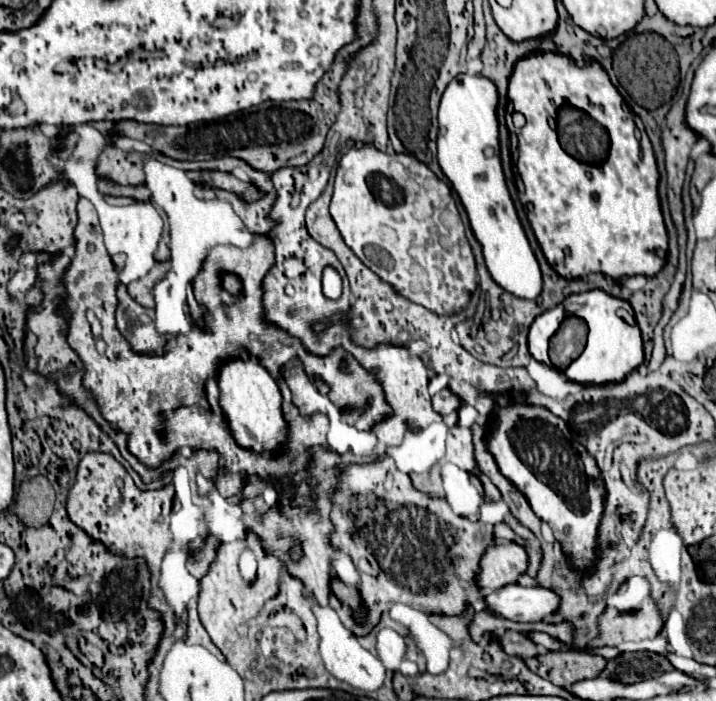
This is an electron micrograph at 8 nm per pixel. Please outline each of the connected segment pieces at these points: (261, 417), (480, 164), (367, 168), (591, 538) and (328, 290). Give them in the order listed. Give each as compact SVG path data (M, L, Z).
M252 359L232 361L220 367L218 403L240 447L246 447L258 453L268 453L282 445L286 437L286 421L282 417L280 401L282 401L282 395L278 385L270 377L270 373L258 363L252 363Z
M466 73L454 77L438 109L438 163L468 213L492 279L516 297L536 299L542 291L542 273L504 181L496 105L498 95L490 79Z
M356 143L338 161L330 215L346 245L382 279L388 279L410 301L440 315L464 309L476 289L476 263L450 187L440 181L422 161L408 153L388 155L372 143Z
M504 397L498 399L488 423L486 443L500 475L526 497L536 517L552 527L568 565L588 577L598 561L596 539L606 499L596 459L570 435L568 425L558 415L540 405L506 403Z
M326 267L326 269L324 269L322 289L324 289L324 295L330 297L330 299L338 299L340 293L342 293L342 281L340 281L340 275L338 275L332 267Z

